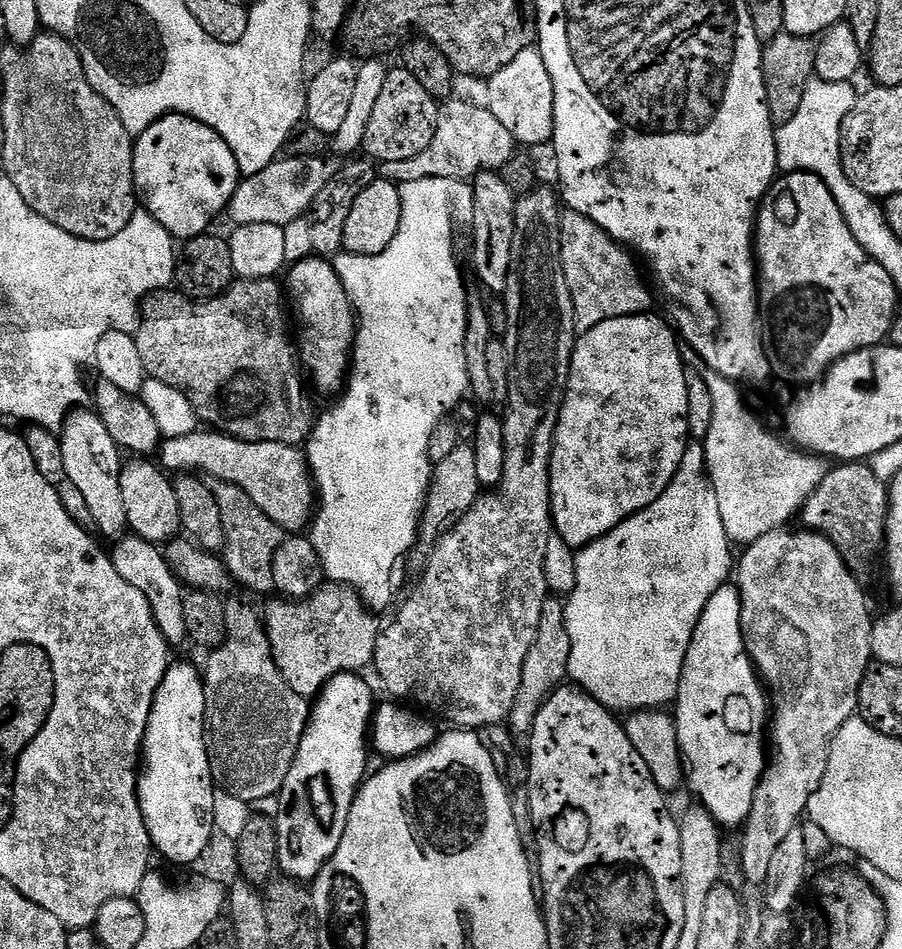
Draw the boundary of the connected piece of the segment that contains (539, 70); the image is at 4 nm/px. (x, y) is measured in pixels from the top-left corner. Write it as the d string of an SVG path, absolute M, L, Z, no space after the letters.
M535 47L527 48L510 66L498 70L488 81L486 106L510 130L517 145L545 144L552 138L554 130L554 86L550 82L550 70Z

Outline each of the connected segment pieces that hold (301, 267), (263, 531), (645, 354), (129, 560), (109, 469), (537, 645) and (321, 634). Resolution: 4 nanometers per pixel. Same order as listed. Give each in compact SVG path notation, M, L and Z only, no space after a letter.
M313 254L306 260L295 261L291 268L287 273L286 288L291 295L292 292L296 295L296 308L300 311L300 324L304 327L300 336L298 332L298 352L302 357L303 367L313 385L316 383L324 392L339 393L350 371L350 357L358 327L358 317L352 301L346 294L336 273L336 265L331 259Z
M208 480L214 499L218 501L218 510L222 510L222 530L224 531L224 550L222 559L229 576L237 585L249 588L252 592L269 592L274 589L274 554L278 546L286 539L283 528L279 528L246 493L225 480Z
M663 315L623 316L610 318L594 330L579 333L576 348L572 351L572 365L568 375L568 389L564 391L564 404L560 407L560 420L556 423L556 433L552 443L550 458L550 494L552 495L552 526L555 535L562 538L573 550L585 548L593 540L602 538L610 530L614 530L622 522L626 522L634 514L646 510L670 486L678 466L682 462L682 454L686 454L690 443L688 435L688 395L686 394L686 378L689 373L684 369L684 360L680 357L681 345L673 325Z
M128 534L121 537L111 549L110 555L118 574L125 578L126 582L142 591L146 600L150 602L151 612L159 629L162 630L169 647L176 648L187 643L187 630L184 622L184 588L180 580L170 570L169 564L164 558L163 551L148 540L142 539L135 534Z
M92 410L84 411L69 412L68 421L64 423L62 435L59 437L65 472L70 476L70 482L73 482L85 496L99 533L118 538L128 528L120 478L122 450L116 445L114 438L110 438L110 430L106 430L99 415Z
M550 598L542 606L542 622L538 622L538 634L526 653L526 662L522 665L522 682L518 682L518 698L514 698L512 713L507 723L517 737L527 737L534 726L538 710L548 701L549 696L569 679L570 666L570 630L566 622L566 604L563 599Z
M325 583L306 600L275 598L262 608L264 628L268 631L268 641L276 659L282 678L297 694L305 698L319 697L320 691L328 685L328 680L340 672L359 673L376 659L377 613L365 604L359 592L346 584Z

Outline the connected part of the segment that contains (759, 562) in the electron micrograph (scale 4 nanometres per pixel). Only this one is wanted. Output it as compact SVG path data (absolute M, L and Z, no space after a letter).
M787 527L776 528L770 534L766 534L752 544L747 545L743 549L744 557L741 560L739 557L738 567L734 572L734 580L740 590L740 625L742 626L744 645L761 681L767 685L766 692L770 697L770 763L765 767L764 776L761 778L758 790L754 794L754 802L750 806L750 814L742 825L744 837L740 840L740 864L744 867L744 876L750 883L756 884L756 886L763 885L774 850L777 850L779 844L787 839L801 823L814 790L818 790L818 786L822 782L822 774L826 770L826 762L828 761L828 748L832 744L832 739L835 738L840 727L851 716L857 715L856 698L860 689L860 683L866 674L866 670L874 660L872 654L874 616L868 613L868 600L864 597L863 586L856 581L859 580L857 573L849 568L839 550L834 546L834 542L830 542L825 536L811 530L788 531Z

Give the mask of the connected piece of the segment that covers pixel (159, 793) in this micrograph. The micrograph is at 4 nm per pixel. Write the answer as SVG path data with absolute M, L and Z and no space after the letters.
M173 663L154 694L150 718L144 735L142 771L138 776L138 795L142 818L152 839L153 849L172 864L192 866L214 833L214 800L218 791L210 770L204 741L206 694L201 669L192 664Z

